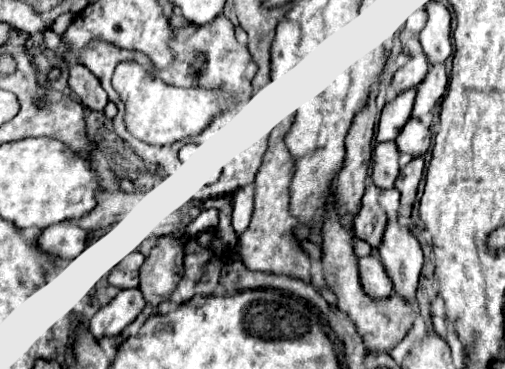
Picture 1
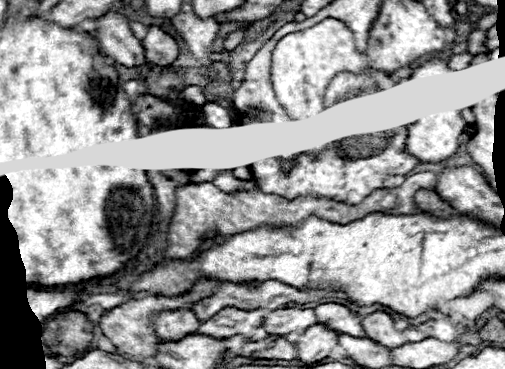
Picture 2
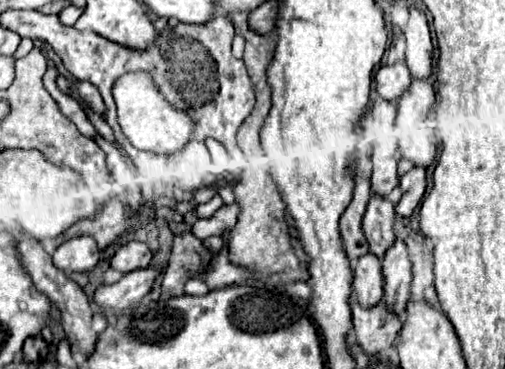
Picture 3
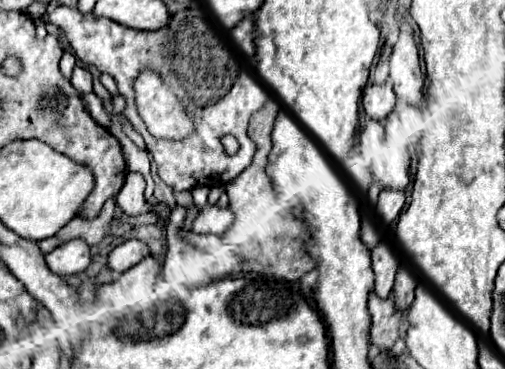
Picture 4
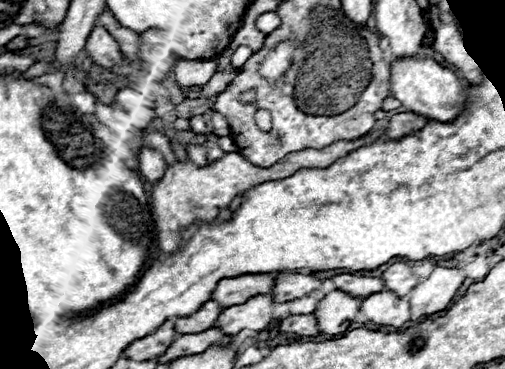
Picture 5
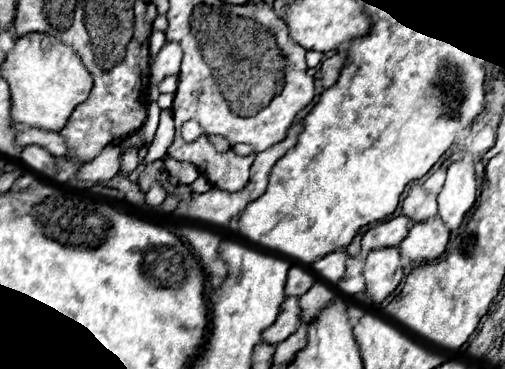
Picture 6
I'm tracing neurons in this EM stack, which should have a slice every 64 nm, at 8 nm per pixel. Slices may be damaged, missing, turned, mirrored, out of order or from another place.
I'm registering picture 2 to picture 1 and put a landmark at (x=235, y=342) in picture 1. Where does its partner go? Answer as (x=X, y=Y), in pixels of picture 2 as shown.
(x=100, y=189)

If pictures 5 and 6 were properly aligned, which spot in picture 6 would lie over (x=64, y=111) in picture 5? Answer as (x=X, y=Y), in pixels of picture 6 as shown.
(x=63, y=206)

